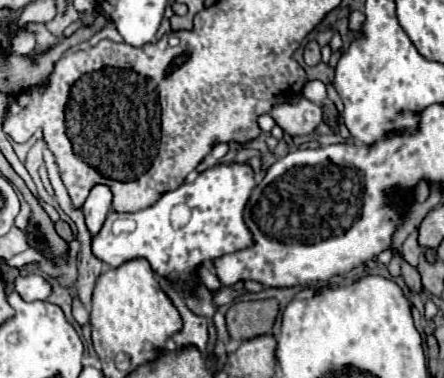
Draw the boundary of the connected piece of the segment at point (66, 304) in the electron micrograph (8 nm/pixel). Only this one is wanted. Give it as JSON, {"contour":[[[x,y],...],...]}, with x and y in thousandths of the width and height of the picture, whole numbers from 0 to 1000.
{"contour":[[[126,746],[126,757],[117,757],[113,788],[104,788],[104,794],[113,794],[113,799],[117,799],[117,804],[126,804],[126,810],[135,810],[135,815],[144,820],[144,831],[149,831],[153,852],[162,852],[162,857],[176,868],[171,847],[162,841],[162,783],[158,783],[153,757],[135,757],[135,751]]]}

